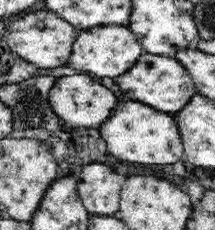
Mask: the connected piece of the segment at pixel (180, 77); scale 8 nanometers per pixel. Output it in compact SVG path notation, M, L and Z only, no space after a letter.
M144 52L126 74L118 76L116 82L128 98L154 106L156 110L166 110L166 112L182 110L182 106L186 106L186 102L190 102L190 98L196 94L196 86L192 84L190 74L180 62L175 58L156 56L148 52Z

